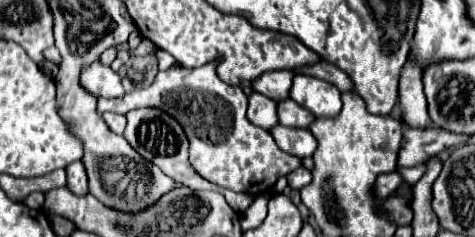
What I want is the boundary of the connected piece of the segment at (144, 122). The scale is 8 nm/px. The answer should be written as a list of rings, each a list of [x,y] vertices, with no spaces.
[[[134,109],[126,115],[126,119],[128,119],[128,125],[126,125],[124,137],[138,151],[138,155],[144,161],[158,165],[162,169],[162,173],[172,177],[180,187],[190,187],[194,191],[218,191],[218,193],[222,193],[226,197],[228,205],[236,213],[244,213],[248,209],[248,205],[252,203],[252,197],[248,193],[234,193],[230,189],[222,189],[222,187],[198,177],[198,173],[194,173],[192,165],[188,163],[188,139],[182,131],[182,127],[168,113],[164,113],[160,109]]]

